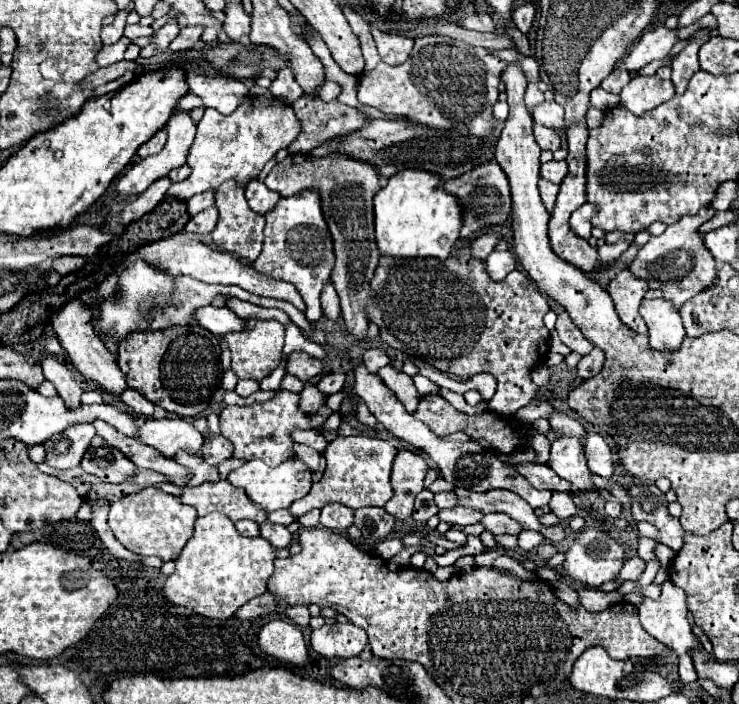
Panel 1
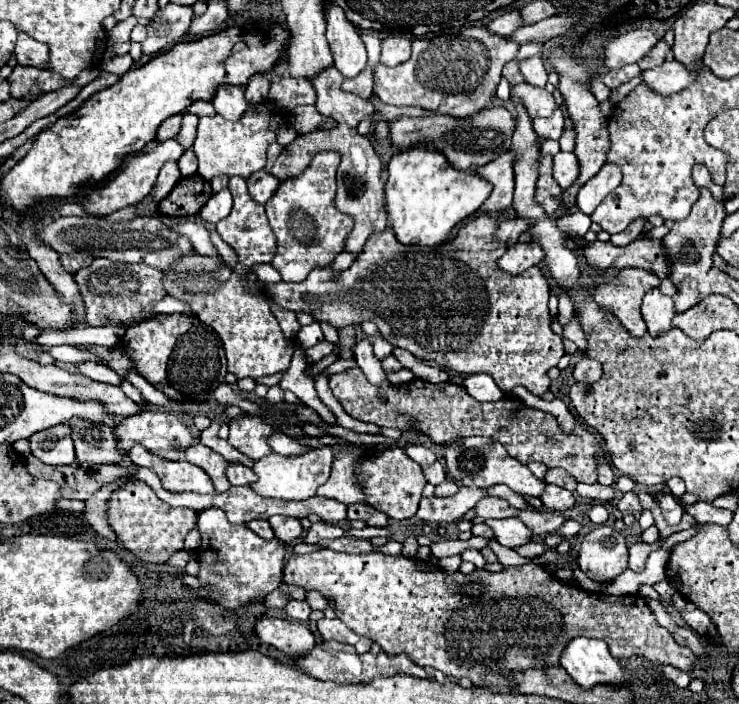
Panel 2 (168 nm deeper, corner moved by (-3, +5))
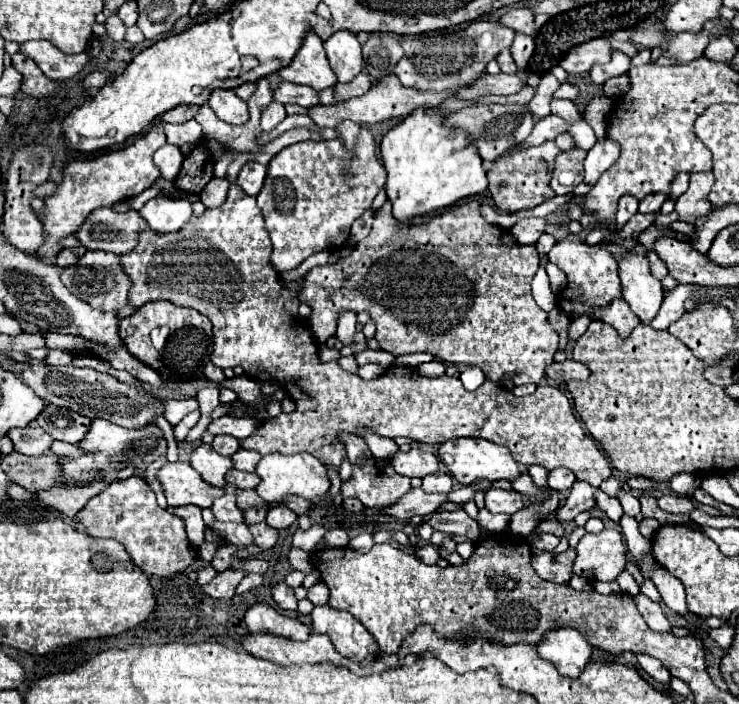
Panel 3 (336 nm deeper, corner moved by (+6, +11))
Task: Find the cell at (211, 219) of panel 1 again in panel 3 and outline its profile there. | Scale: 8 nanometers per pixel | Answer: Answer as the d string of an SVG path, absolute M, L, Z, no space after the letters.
M213 178L201 192L201 202L207 206L207 208L215 208L215 206L221 206L225 202L225 196L227 196L227 190L229 190L231 182L227 182L225 178Z

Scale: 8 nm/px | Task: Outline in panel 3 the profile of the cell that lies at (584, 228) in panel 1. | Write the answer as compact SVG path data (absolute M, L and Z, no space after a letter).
M603 138L601 142L597 142L587 152L585 158L585 182L595 184L599 176L617 162L617 158L619 158L619 144L615 144L615 140Z

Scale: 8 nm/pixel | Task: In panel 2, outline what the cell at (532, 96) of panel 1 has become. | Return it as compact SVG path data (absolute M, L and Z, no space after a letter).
M532 56L528 60L522 60L520 62L520 72L524 76L524 80L536 88L544 88L546 82L548 82L548 72L542 64L542 58L540 56Z

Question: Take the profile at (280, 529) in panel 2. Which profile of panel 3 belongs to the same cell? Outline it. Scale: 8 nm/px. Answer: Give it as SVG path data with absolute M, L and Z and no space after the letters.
M277 504L269 510L267 514L267 524L281 530L281 528L289 528L293 522L297 520L297 514L291 512L285 504Z

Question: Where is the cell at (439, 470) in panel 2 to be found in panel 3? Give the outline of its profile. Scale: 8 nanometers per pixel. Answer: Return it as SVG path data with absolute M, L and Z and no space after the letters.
M413 446L407 454L405 452L397 452L391 458L391 466L395 468L395 472L407 476L407 478L423 478L427 474L433 474L435 470L439 470L439 460L437 456L423 452L421 448Z

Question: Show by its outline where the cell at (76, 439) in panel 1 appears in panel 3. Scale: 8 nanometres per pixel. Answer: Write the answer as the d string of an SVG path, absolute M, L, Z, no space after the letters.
M15 428L15 432L7 434L13 442L15 452L25 454L25 456L43 456L49 454L49 446L51 446L51 436L43 430L43 428Z

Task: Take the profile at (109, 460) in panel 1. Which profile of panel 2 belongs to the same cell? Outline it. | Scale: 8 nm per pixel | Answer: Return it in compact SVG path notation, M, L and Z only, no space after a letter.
M72 418L70 426L78 462L118 464L128 460L126 454L120 454L120 450L116 450L116 436L110 426L94 424L80 418Z

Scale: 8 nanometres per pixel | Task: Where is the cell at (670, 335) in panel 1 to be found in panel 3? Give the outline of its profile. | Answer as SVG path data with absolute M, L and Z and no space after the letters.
M637 244L619 260L621 292L643 324L649 324L663 302L663 286L649 272L647 248Z

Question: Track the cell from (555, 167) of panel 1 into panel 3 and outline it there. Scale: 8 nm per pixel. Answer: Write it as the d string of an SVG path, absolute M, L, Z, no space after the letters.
M569 150L557 156L555 160L555 172L551 178L551 188L557 196L563 196L571 192L575 186L583 182L583 160L585 160L585 150Z

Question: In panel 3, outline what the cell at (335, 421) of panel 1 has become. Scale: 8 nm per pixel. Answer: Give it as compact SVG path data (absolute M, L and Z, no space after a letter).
M305 452L299 454L267 454L261 458L261 462L257 464L257 474L261 476L261 484L257 488L257 494L265 500L265 502L283 502L287 498L299 496L305 500L313 500L313 498L321 498L329 492L331 488L331 480L327 476L327 468L323 468L323 464Z

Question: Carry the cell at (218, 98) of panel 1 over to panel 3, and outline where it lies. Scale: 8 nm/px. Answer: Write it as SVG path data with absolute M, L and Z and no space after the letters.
M215 90L209 98L209 106L217 114L217 118L227 124L241 126L249 120L247 104L239 96L235 96L233 90Z

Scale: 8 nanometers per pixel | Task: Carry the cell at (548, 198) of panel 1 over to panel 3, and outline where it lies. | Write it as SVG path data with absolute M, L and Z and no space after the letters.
M547 140L539 146L531 148L519 148L519 152L507 152L501 154L487 170L489 178L489 194L497 206L497 210L513 214L519 210L529 210L545 200L553 198L555 192L551 192L551 168L555 166L555 156L559 156L559 148L555 146L555 140Z

